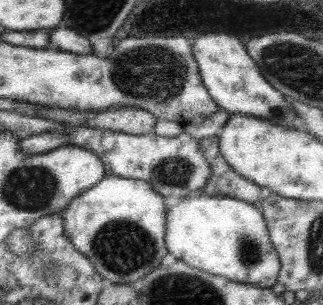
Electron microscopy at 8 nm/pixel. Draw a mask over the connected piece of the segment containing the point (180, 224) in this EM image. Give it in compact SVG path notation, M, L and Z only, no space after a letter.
M196 192L187 195L178 204L168 208L166 219L165 246L168 253L177 260L214 276L230 279L232 282L270 289L277 283L277 276L281 269L280 258L272 247L268 226L258 204Z

